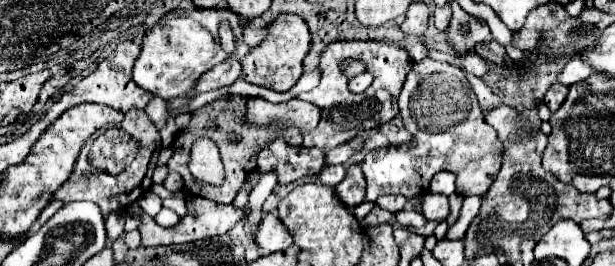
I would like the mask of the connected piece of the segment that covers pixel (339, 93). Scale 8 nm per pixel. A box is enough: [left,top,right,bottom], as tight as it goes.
[299,41,413,149]

